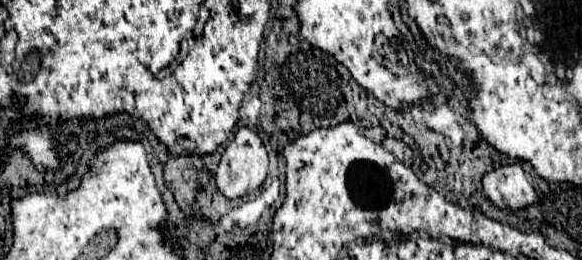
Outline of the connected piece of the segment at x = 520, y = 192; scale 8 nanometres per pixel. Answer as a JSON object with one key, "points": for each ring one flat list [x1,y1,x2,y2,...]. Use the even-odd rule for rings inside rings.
{"points":[[503,165,483,175,483,193,499,209,523,209,537,199,521,165]]}

